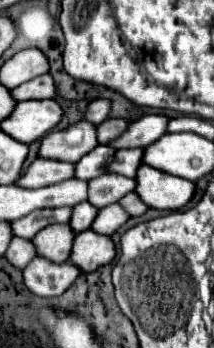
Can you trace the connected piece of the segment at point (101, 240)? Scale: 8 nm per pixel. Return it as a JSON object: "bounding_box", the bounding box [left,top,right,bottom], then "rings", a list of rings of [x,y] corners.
{"bounding_box":[70,229,114,273],"rings":[[[86,229],[76,235],[72,251],[70,251],[70,263],[78,265],[82,273],[96,271],[96,267],[102,267],[114,259],[114,243],[106,235],[98,235],[92,229]]]}

